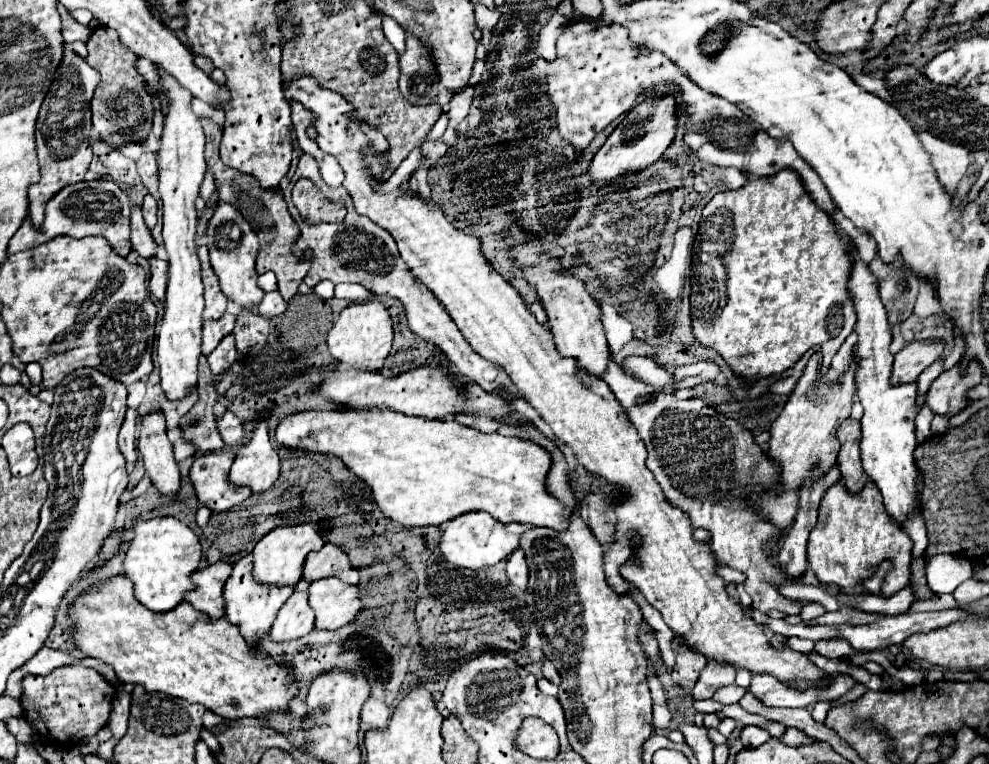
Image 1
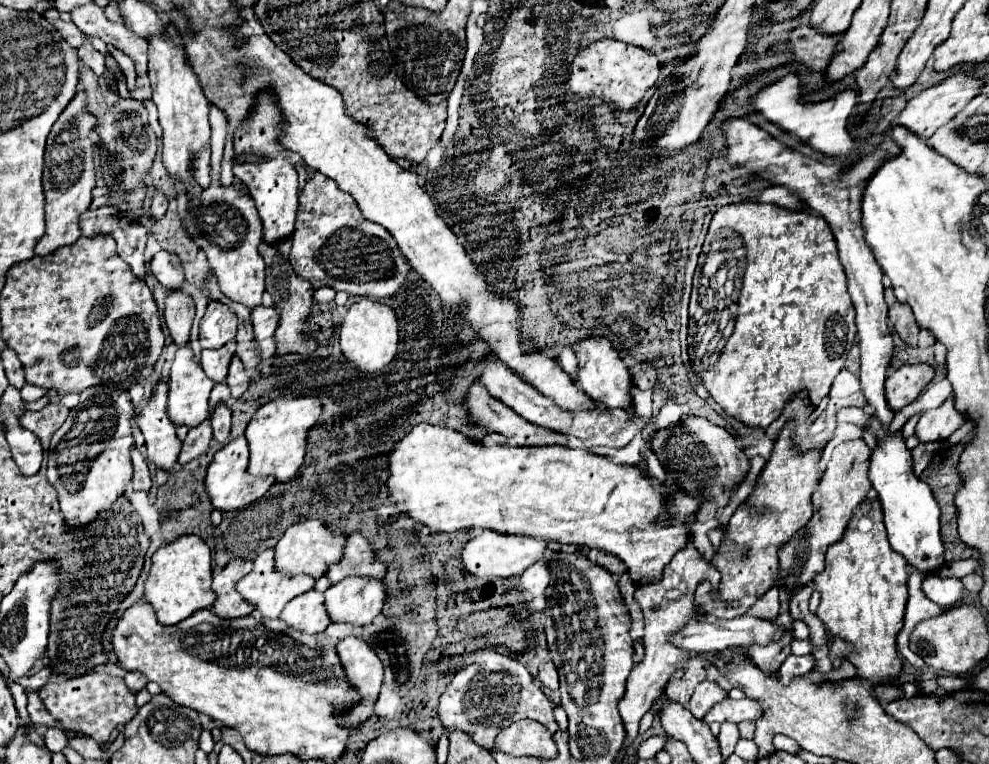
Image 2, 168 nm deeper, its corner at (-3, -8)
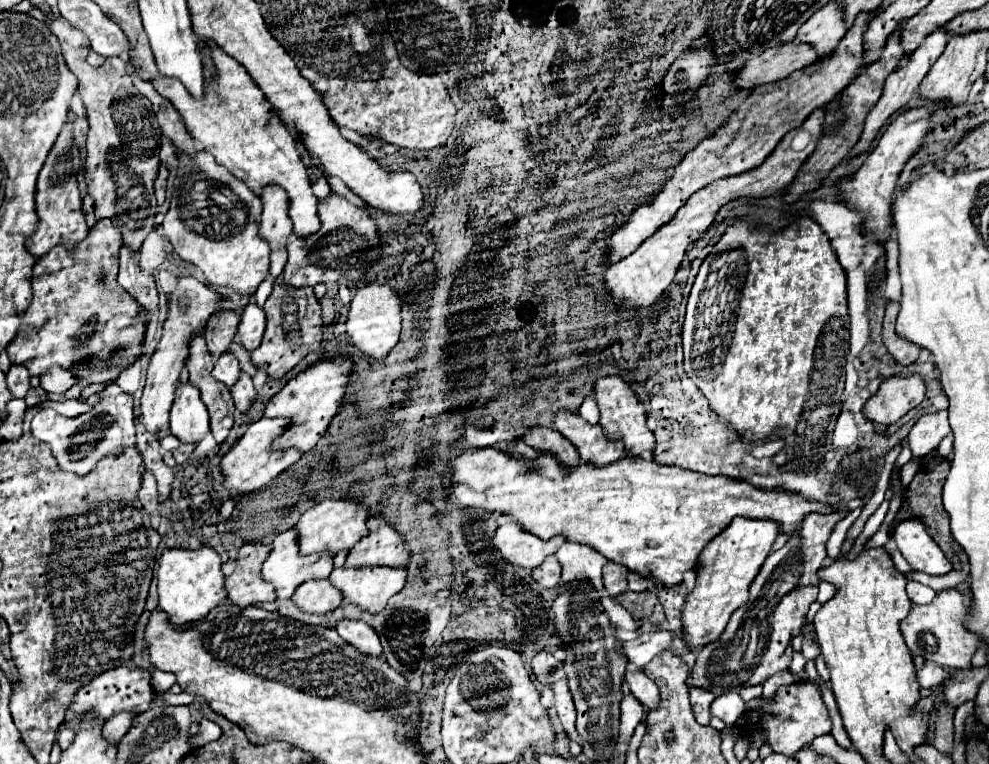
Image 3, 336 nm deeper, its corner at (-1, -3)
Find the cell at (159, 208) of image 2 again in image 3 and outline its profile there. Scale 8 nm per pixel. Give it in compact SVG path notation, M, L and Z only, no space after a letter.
M160 167L160 173L158 173L158 177L156 177L156 183L154 183L154 189L156 189L156 199L158 199L158 203L160 203L160 205L164 203L166 179L168 179L168 169L166 169L166 167Z

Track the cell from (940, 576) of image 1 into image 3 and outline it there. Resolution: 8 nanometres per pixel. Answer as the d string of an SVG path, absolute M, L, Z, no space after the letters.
M908 581L906 591L908 591L910 601L916 603L916 605L926 605L926 603L930 603L936 597L936 591L932 587L926 587L926 585L916 583L916 581Z

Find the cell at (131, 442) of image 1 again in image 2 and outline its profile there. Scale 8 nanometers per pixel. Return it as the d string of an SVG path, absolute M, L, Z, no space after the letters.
M132 448L132 466L134 466L134 476L132 476L132 486L136 490L144 490L148 492L152 486L152 478L150 478L150 470L148 464L144 460L144 456L138 452L138 448Z

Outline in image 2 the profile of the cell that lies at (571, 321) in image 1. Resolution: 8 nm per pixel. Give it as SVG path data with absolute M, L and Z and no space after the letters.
M586 336L576 342L576 360L578 360L578 370L576 370L576 384L596 402L602 402L606 408L630 408L632 396L630 396L630 386L632 386L632 376L628 368L624 366L618 350L614 350L612 342L608 338L598 338L598 336Z

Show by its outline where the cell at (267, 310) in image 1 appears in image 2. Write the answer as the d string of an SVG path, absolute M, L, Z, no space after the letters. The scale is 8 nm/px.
M256 306L252 310L252 324L254 324L254 336L256 340L264 340L272 336L278 328L278 308L274 306Z

